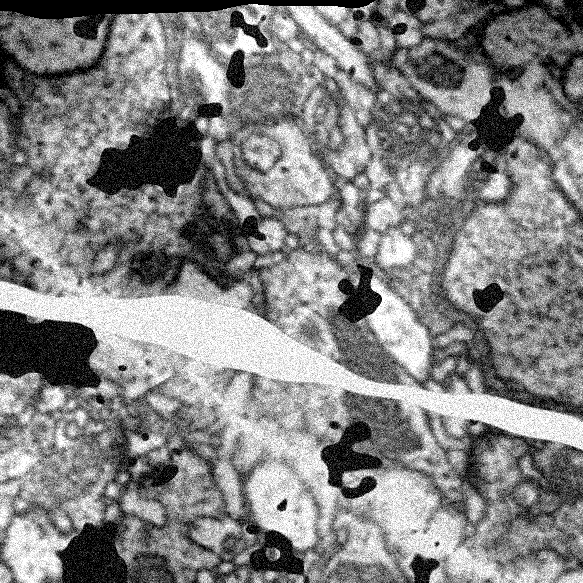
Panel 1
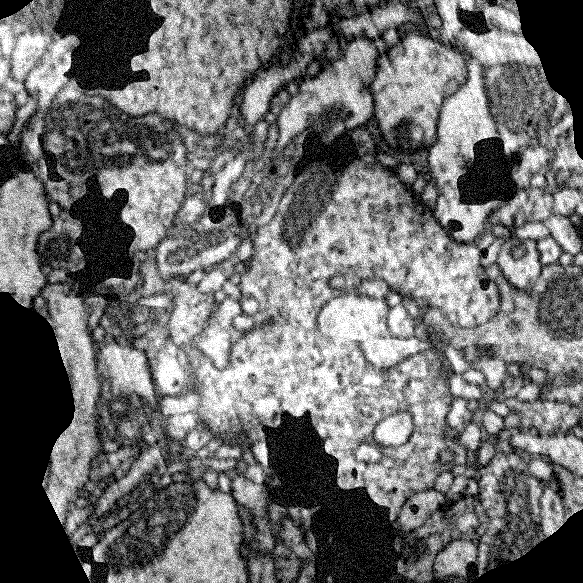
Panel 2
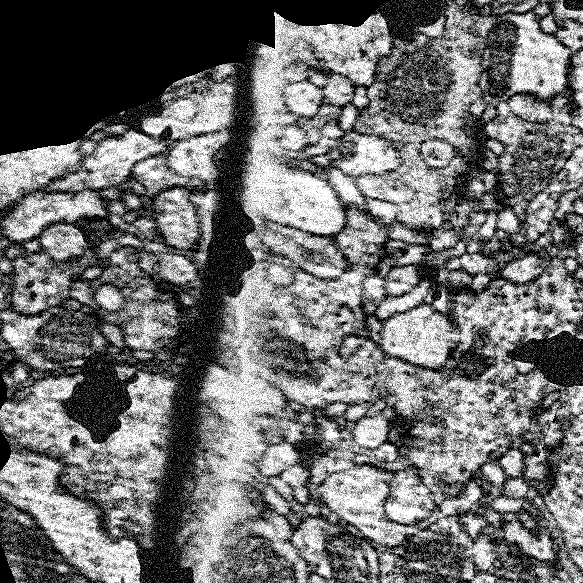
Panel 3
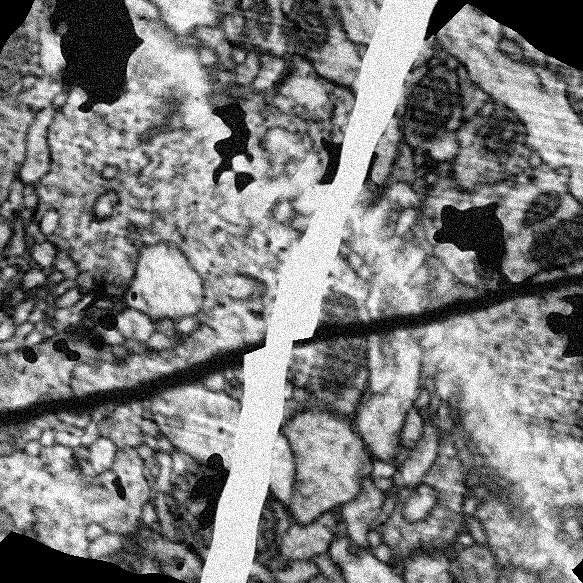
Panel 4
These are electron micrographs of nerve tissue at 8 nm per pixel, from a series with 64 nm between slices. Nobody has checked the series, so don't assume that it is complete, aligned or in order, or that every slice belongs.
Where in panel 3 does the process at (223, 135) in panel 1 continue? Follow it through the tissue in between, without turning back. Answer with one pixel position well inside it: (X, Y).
(475, 525)

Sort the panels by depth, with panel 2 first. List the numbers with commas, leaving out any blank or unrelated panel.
2, 4, 3, 1

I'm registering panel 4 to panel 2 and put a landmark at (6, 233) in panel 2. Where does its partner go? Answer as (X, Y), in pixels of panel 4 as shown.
(554, 109)

